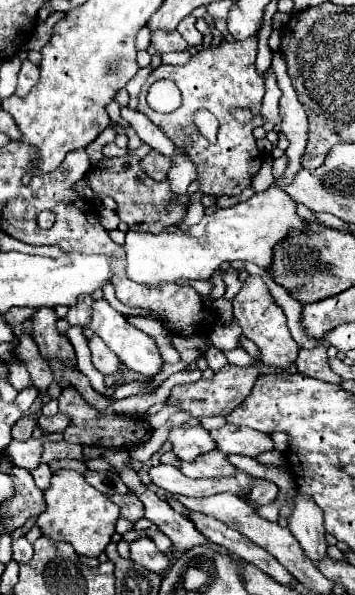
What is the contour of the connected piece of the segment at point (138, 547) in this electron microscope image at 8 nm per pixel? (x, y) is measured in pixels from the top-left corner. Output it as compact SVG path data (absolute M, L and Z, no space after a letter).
M139 537L131 543L131 561L141 563L145 569L153 573L163 573L169 567L169 559L165 553L157 549L157 545L149 537Z

